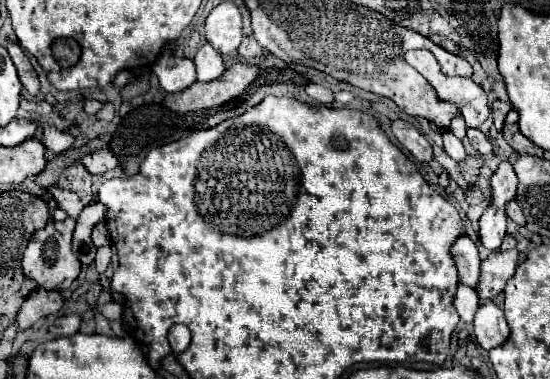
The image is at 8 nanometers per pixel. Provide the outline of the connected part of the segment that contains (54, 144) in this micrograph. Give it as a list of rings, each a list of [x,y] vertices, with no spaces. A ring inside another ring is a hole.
[[[46,125],[44,127],[44,137],[42,141],[46,149],[59,154],[67,150],[67,148],[71,148],[71,144],[75,142],[75,138],[69,133],[59,131],[54,126]]]

